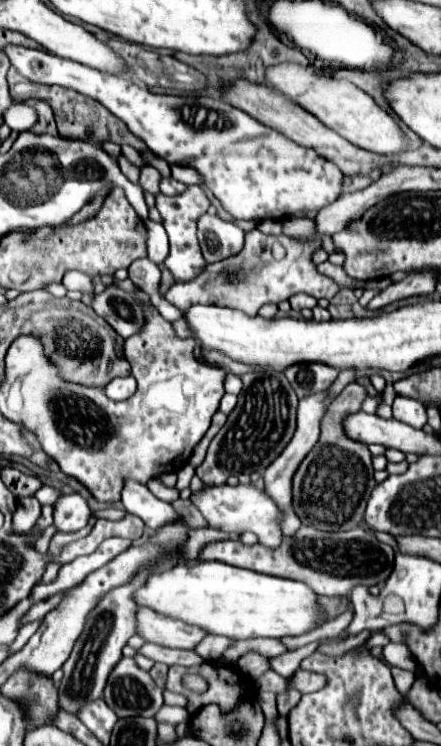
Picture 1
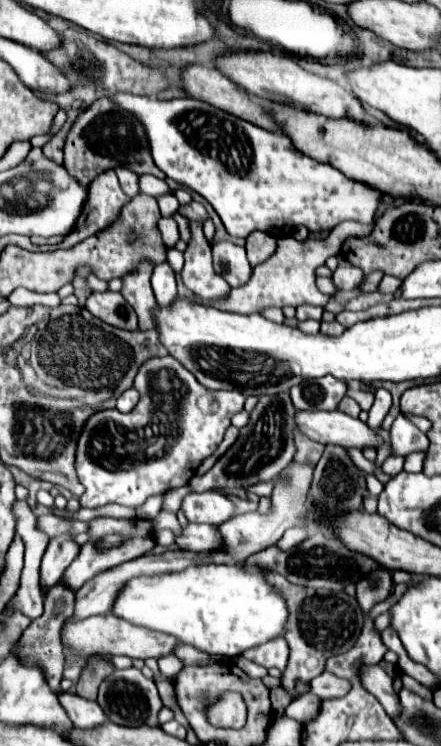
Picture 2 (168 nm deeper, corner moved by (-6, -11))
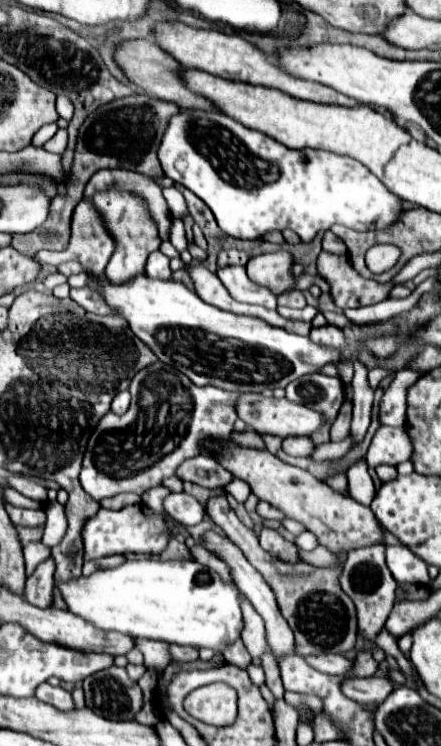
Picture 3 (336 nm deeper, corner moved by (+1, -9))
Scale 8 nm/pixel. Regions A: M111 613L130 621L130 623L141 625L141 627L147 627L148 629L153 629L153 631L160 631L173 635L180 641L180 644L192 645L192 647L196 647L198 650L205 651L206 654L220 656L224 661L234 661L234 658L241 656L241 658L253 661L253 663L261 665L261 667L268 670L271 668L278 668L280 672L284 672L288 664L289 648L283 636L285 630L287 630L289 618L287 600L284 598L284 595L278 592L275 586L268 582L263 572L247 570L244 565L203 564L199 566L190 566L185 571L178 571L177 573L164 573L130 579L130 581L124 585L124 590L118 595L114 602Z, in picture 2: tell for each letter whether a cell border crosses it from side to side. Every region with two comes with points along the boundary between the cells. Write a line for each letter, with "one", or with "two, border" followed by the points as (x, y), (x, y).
A: two, border (282, 636), (247, 649), (241, 656)

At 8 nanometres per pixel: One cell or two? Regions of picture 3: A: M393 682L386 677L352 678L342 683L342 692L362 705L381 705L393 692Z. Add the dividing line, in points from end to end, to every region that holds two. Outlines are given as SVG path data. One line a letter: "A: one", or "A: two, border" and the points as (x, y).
A: one

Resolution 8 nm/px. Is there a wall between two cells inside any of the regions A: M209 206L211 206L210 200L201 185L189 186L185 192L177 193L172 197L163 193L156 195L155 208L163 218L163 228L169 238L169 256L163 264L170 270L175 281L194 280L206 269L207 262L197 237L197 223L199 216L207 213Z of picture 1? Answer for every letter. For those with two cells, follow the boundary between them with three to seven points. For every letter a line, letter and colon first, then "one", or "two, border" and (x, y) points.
A: one

